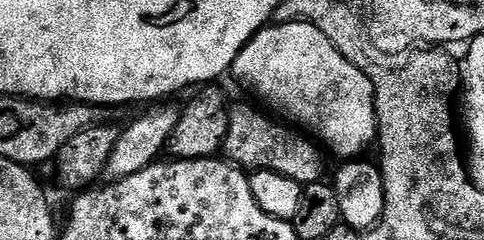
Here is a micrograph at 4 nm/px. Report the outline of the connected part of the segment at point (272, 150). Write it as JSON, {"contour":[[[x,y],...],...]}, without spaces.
{"contour":[[[238,106],[232,108],[231,128],[222,149],[223,155],[233,164],[239,164],[248,170],[261,168],[274,170],[294,178],[299,184],[305,186],[321,183],[325,179],[325,149],[315,139],[305,135],[303,131],[273,118],[267,111],[264,112],[259,112],[256,108],[238,108]]]}

